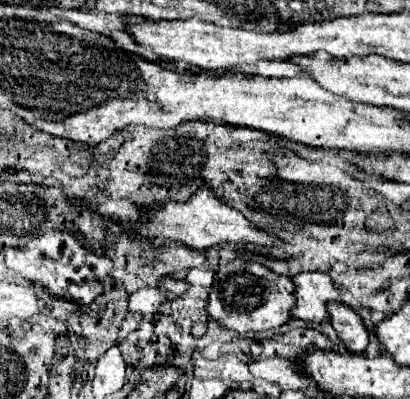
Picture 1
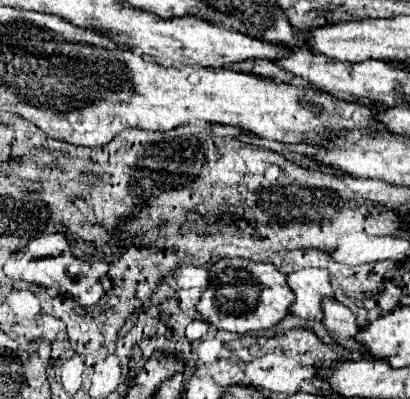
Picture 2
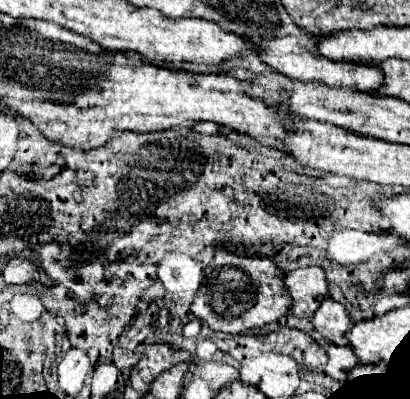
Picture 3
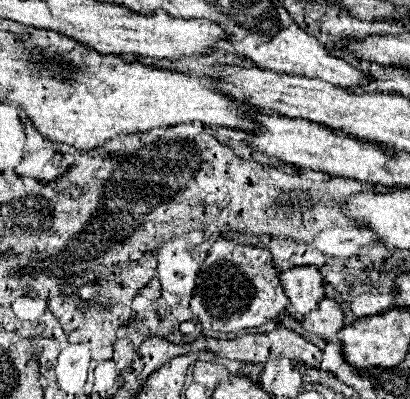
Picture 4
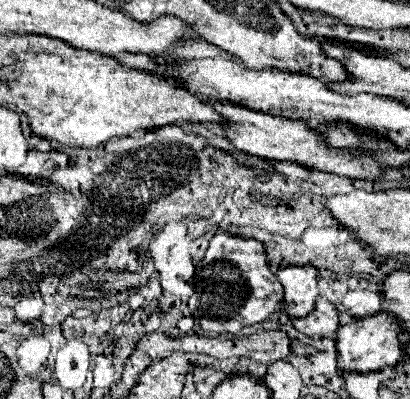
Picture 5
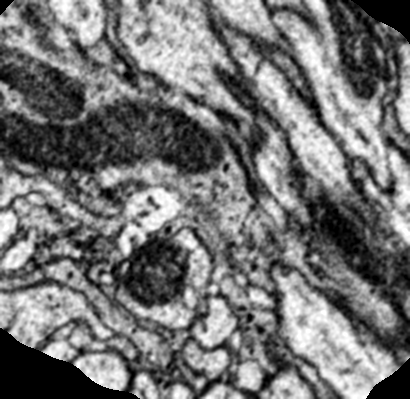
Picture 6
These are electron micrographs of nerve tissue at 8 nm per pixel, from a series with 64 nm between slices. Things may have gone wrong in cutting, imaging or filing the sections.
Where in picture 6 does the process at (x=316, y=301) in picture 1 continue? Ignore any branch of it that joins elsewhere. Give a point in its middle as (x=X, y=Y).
(x=212, y=330)

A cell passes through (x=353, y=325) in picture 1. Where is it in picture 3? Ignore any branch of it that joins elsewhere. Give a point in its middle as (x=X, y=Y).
(x=331, y=321)

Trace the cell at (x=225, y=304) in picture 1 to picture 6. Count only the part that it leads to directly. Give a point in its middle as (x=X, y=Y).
(x=164, y=282)

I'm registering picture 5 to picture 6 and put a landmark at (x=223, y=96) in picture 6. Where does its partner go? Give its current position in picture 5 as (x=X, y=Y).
(x=150, y=110)

